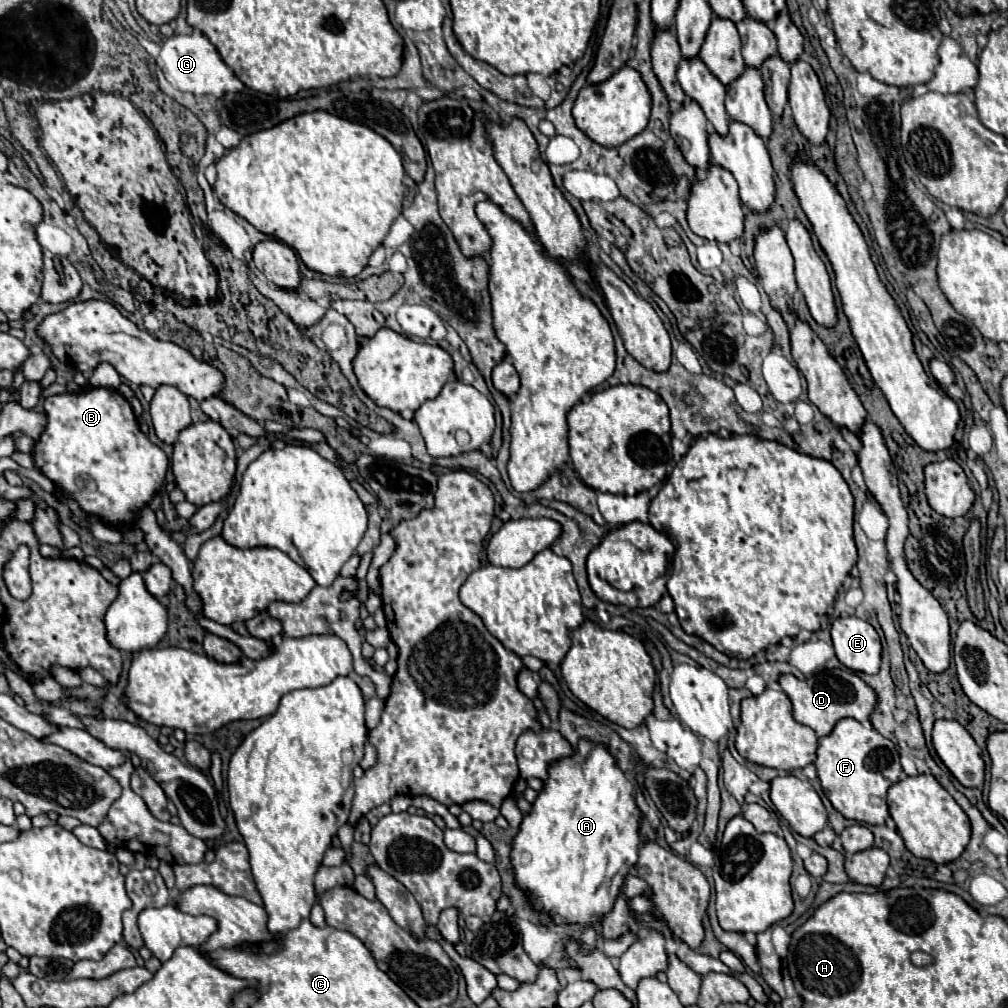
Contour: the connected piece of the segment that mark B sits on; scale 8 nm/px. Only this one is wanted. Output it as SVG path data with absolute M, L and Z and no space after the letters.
M86 388L46 398L44 410L48 424L32 450L36 468L102 522L132 524L136 510L162 490L168 456L140 432L130 402L112 388Z

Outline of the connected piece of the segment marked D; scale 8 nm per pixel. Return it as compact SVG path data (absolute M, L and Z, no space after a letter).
M844 666L822 672L808 680L798 680L792 674L784 674L784 676L780 676L778 682L780 682L782 690L788 694L788 698L792 700L794 720L804 726L810 726L818 736L830 734L832 728L836 726L836 722L842 718L854 718L858 722L870 720L870 716L878 704L878 694L856 672L852 672Z

